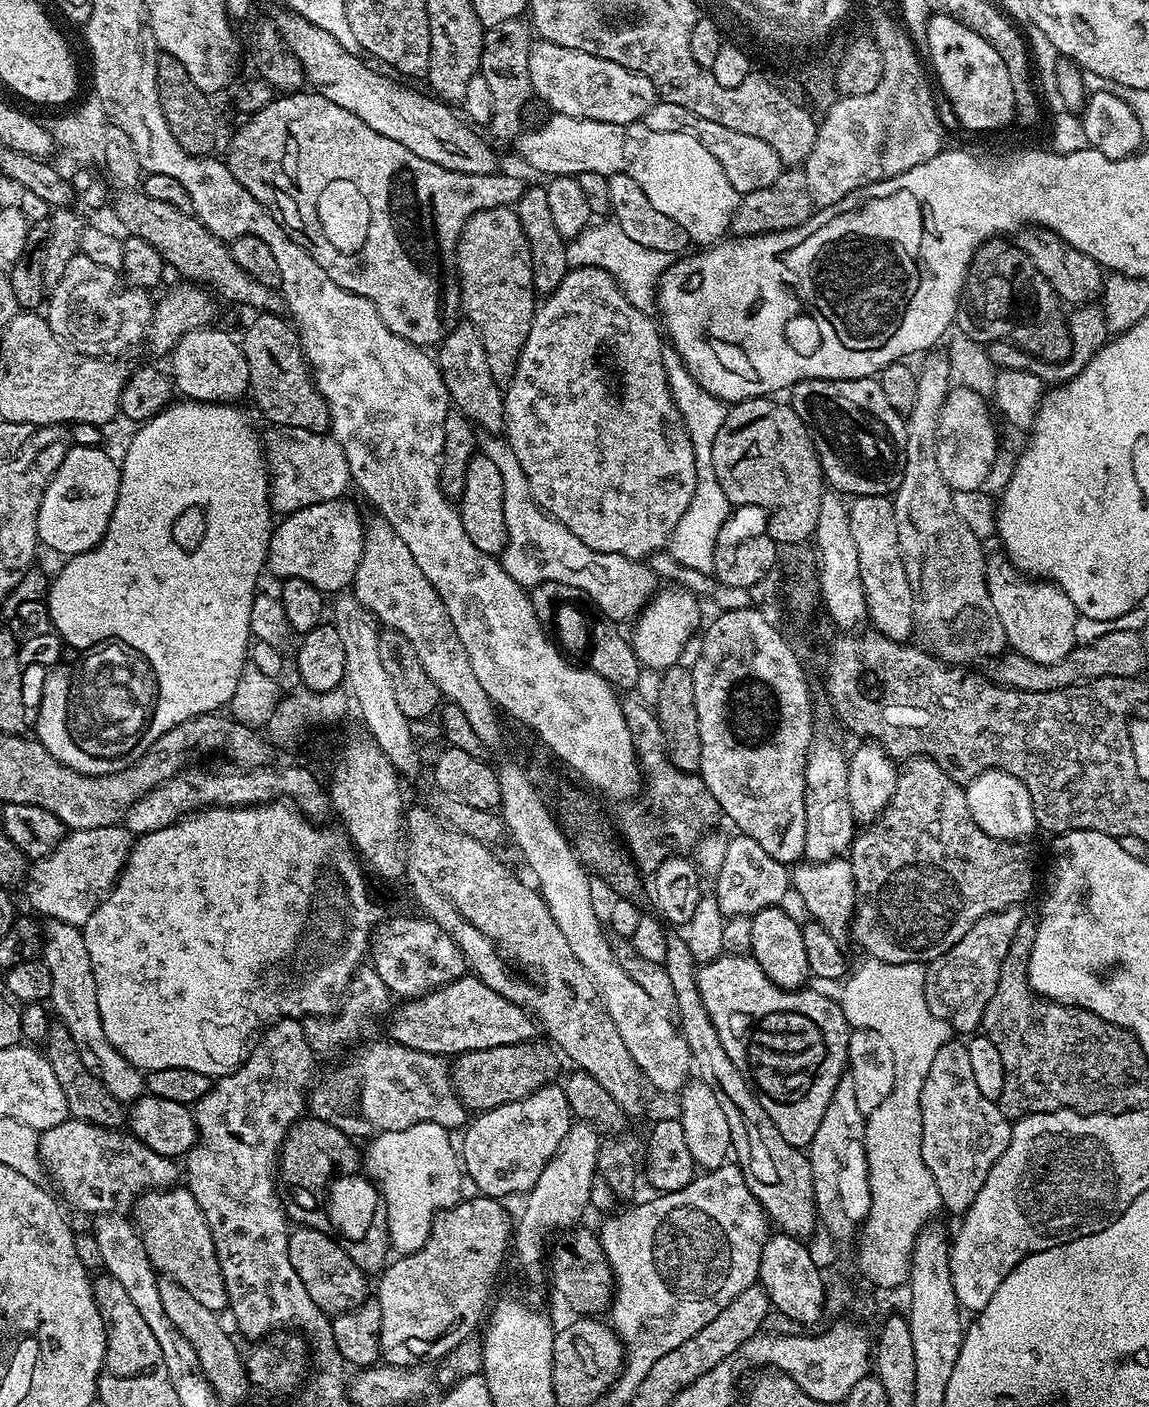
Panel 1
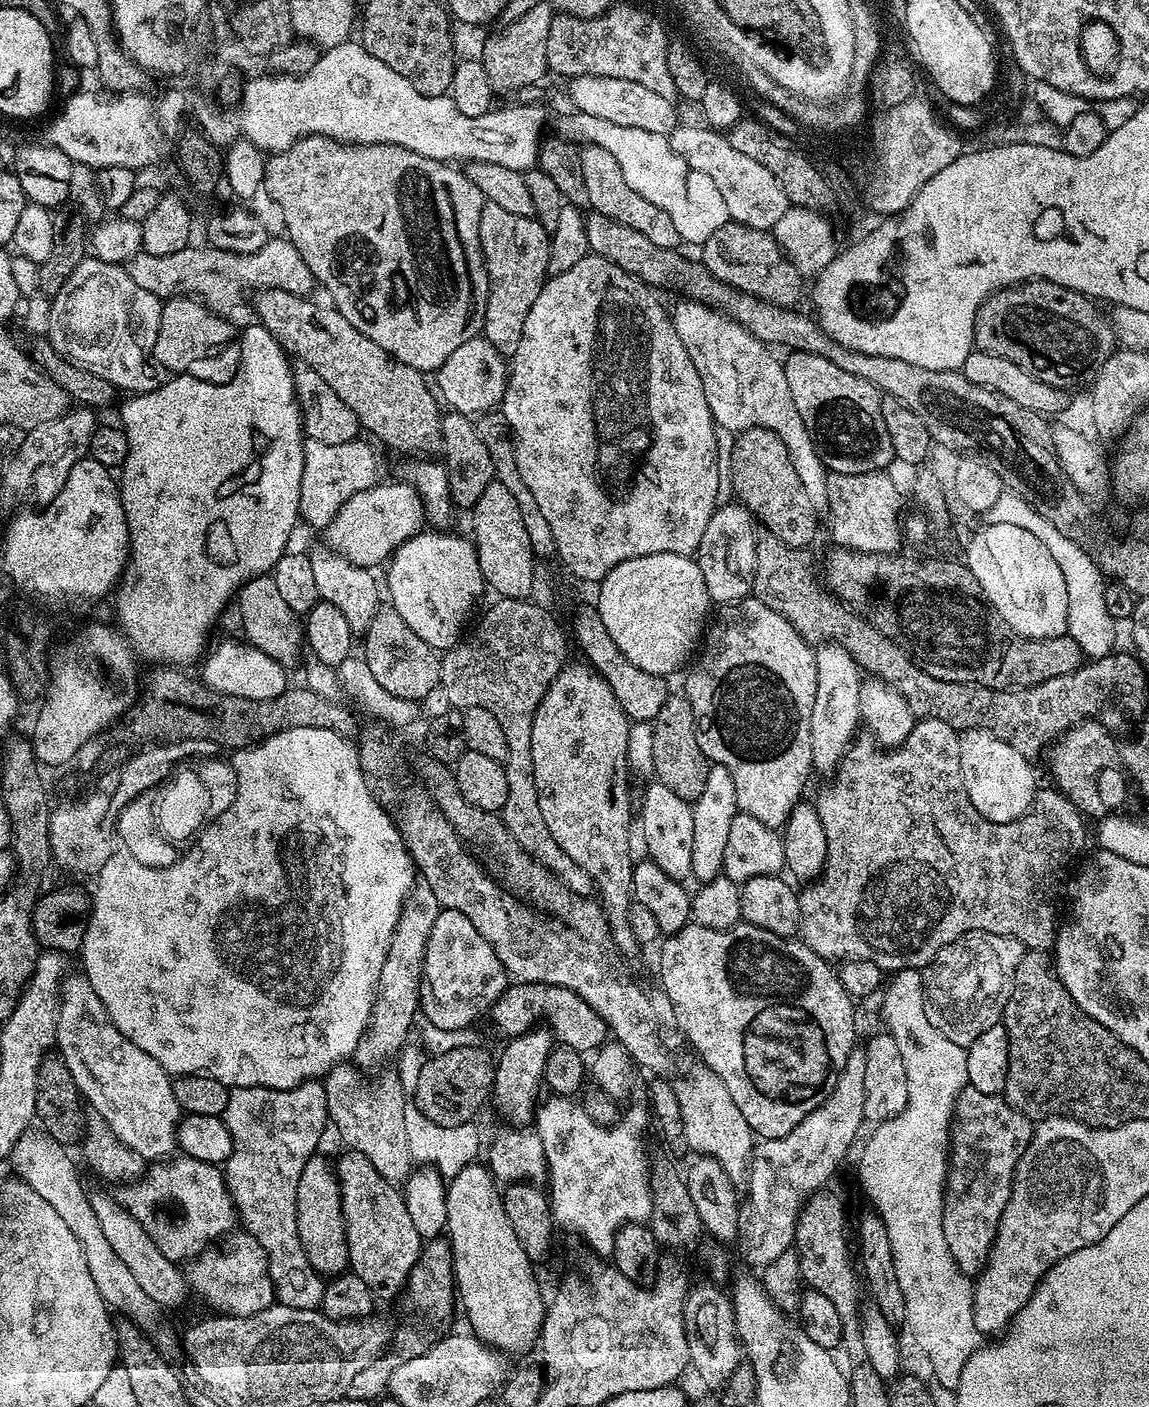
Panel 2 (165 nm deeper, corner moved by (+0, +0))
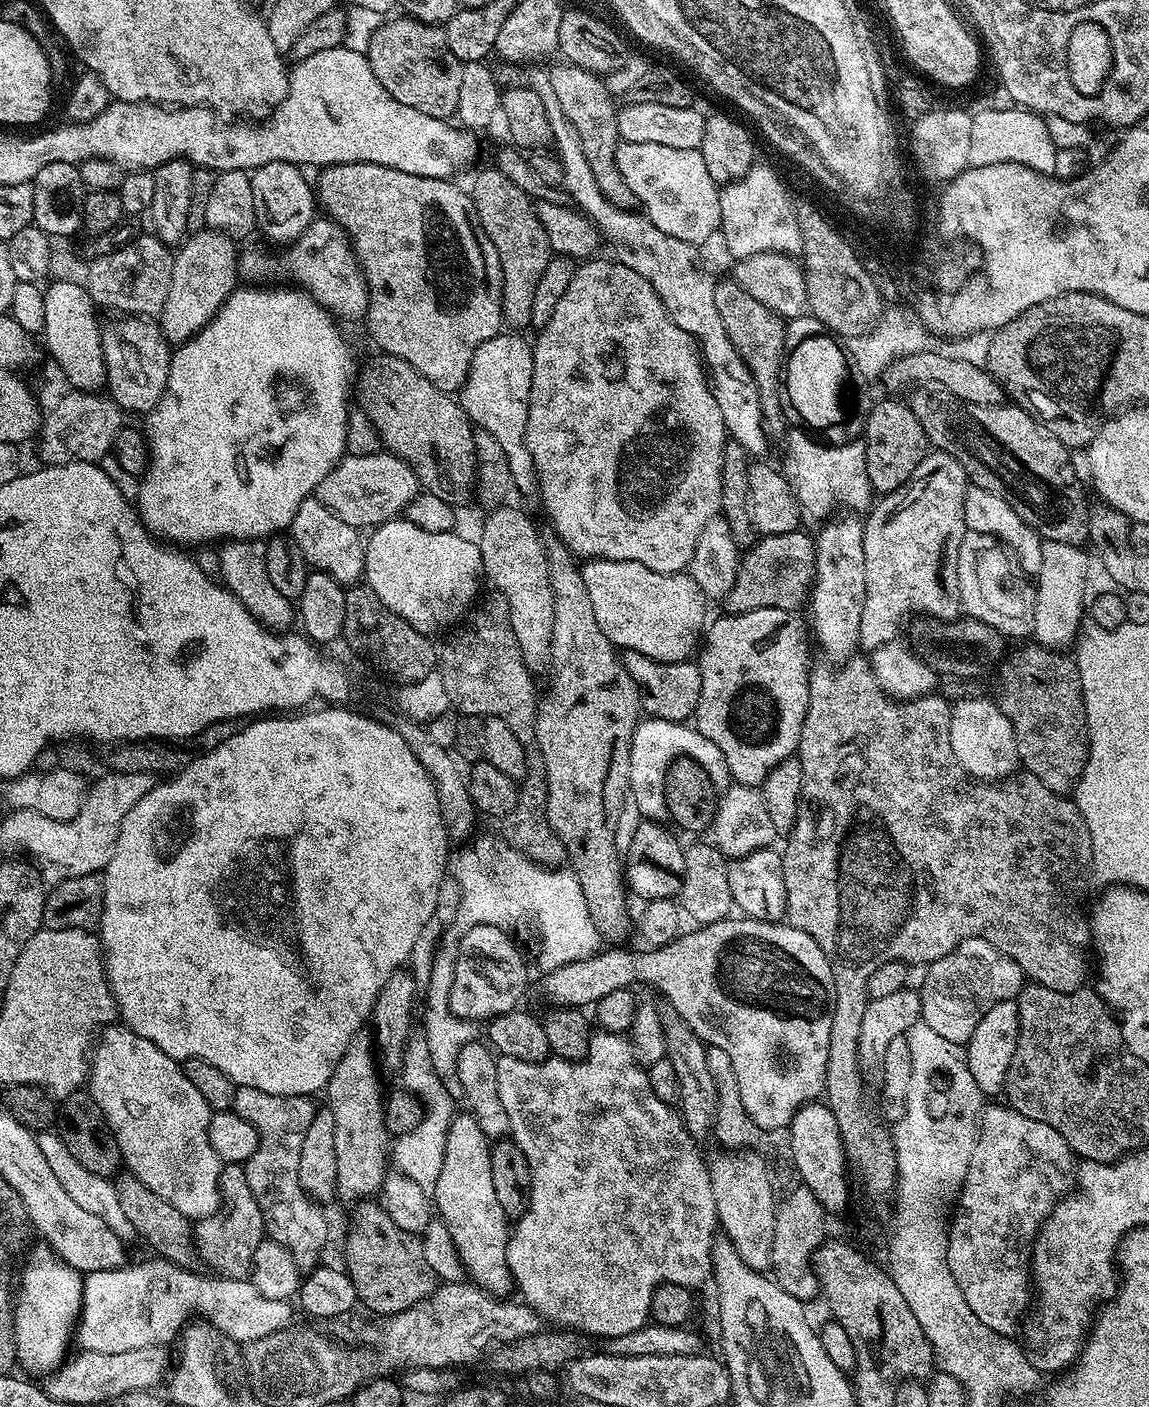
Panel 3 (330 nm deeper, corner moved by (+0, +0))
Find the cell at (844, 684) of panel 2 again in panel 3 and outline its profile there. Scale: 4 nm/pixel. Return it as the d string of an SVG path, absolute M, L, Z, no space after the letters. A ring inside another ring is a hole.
M844 514L848 516L840 516L829 519L827 523L823 525L824 528L820 533L815 533L814 539L816 542L816 570L814 573L814 579L812 581L812 587L810 589L810 608L812 604L812 626L810 622L810 632L816 640L820 643L820 648L829 656L832 660L840 660L844 662L853 655L853 652L857 649L860 642L860 623L862 622L862 606L864 605L864 599L866 598L866 570L864 569L864 563L866 562L866 554L864 553L864 520L856 514Z

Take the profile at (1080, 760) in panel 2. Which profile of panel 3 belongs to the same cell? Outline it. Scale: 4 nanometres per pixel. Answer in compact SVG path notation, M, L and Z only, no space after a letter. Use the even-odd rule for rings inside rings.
M1037 642L1029 643L1014 649L1013 652L1011 649L1006 656L1009 664L999 665L1001 668L998 708L1012 723L1014 742L1023 771L1038 777L1052 792L1068 794L1075 789L1076 779L1082 774L1084 759L1088 756L1086 718L1080 693L1080 673L1077 672L1076 661L1071 655L1063 656L1066 655L1063 651L1044 647Z

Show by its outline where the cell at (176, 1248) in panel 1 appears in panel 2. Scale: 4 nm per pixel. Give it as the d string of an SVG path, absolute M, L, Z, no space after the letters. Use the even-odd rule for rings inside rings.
M232 1234L223 1241L224 1249L221 1252L216 1250L205 1250L199 1256L187 1261L186 1283L193 1293L197 1292L208 1304L213 1304L215 1311L230 1316L249 1316L266 1310L274 1302L272 1295L272 1283L268 1273L268 1259L262 1250L262 1246L253 1236L247 1234Z

